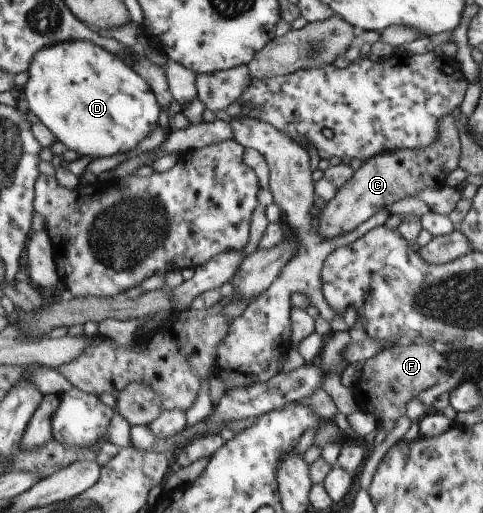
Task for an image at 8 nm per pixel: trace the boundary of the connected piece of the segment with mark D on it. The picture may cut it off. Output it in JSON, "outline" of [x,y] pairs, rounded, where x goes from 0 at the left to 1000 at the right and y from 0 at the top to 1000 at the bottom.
{"outline":[[[178,78],[128,80],[75,101],[66,115],[48,183],[60,216],[81,232],[120,273],[170,304],[207,312],[236,300],[265,300],[327,246],[333,207],[315,168],[259,117]]]}

